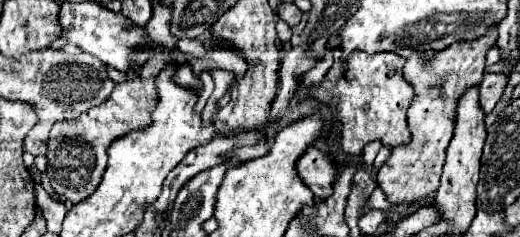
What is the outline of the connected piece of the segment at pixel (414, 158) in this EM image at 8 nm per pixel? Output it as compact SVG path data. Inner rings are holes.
M492 26L484 36L476 40L454 42L444 50L438 50L428 62L422 58L424 50L406 60L404 76L414 88L414 98L408 108L408 126L412 138L408 144L400 144L400 148L394 148L392 156L378 170L378 184L390 202L414 202L420 196L436 192L444 166L444 154L448 142L452 140L456 100L468 86L482 82L486 54L496 44L496 36L498 26Z

